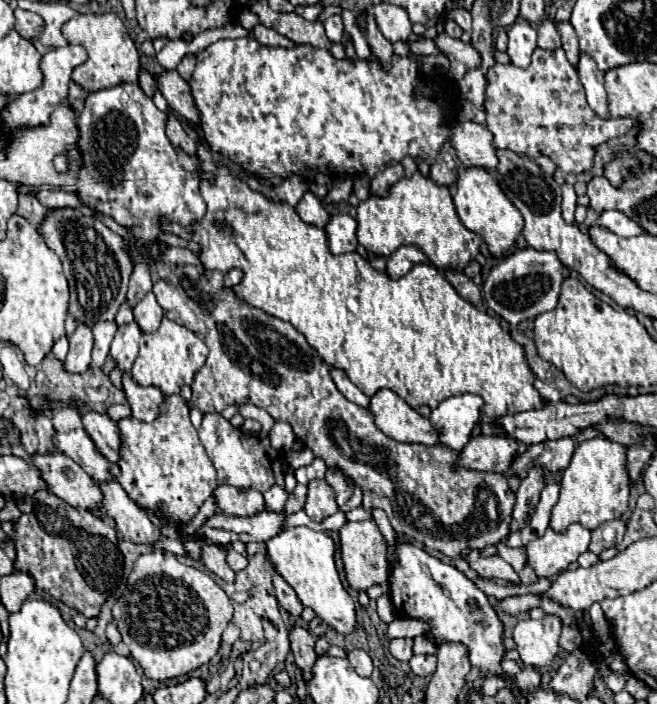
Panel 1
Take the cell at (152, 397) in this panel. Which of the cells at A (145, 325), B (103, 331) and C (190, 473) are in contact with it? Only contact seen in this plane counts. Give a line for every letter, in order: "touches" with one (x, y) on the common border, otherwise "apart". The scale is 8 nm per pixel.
A: apart
B: apart
C: touches (154, 419)

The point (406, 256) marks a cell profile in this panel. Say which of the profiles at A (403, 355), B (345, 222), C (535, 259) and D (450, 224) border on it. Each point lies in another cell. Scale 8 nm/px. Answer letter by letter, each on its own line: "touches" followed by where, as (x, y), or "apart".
A: touches (406, 273)
B: apart
C: apart
D: touches (415, 247)

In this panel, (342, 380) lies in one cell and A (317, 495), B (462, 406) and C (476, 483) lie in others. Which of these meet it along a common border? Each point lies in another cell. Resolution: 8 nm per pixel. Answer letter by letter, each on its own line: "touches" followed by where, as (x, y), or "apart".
A: apart
B: apart
C: touches (342, 393)

